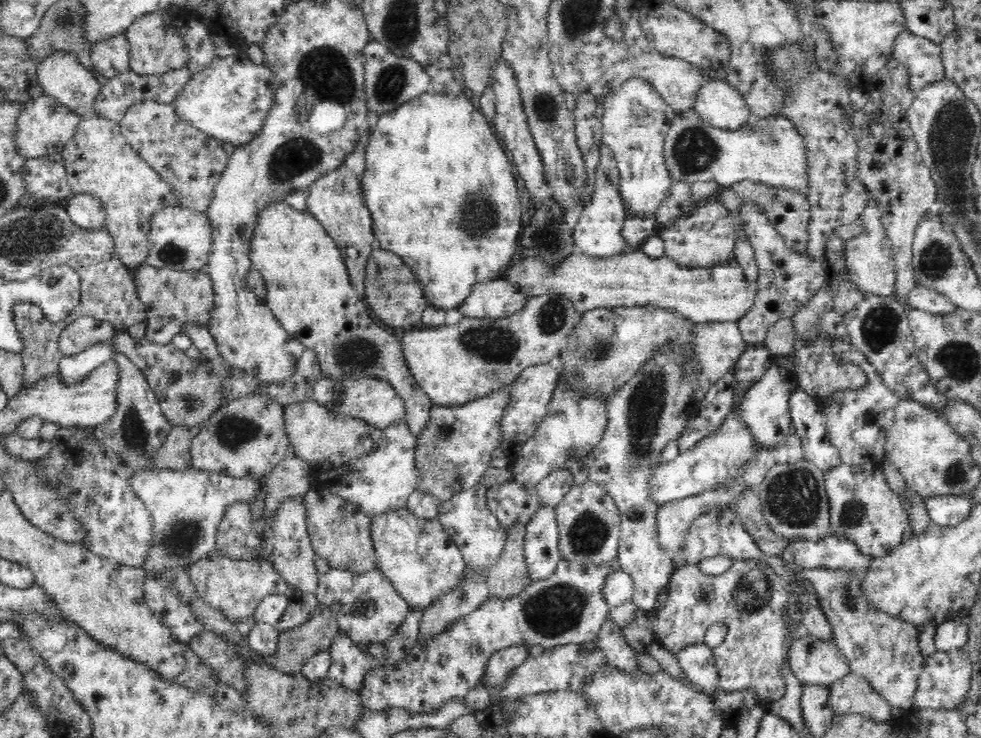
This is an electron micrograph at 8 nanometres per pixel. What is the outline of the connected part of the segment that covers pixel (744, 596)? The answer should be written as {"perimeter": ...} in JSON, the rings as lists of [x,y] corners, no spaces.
{"perimeter":[[[735,559],[726,572],[708,575],[700,569],[699,563],[690,563],[673,570],[666,591],[667,599],[661,609],[657,613],[647,612],[655,642],[662,648],[677,653],[686,646],[704,643],[708,628],[721,622],[727,628],[727,635],[720,646],[713,648],[713,653],[722,690],[751,690],[755,694],[756,704],[766,709],[785,695],[785,682],[779,670],[790,648],[790,634],[782,622],[781,610],[789,591],[788,584],[770,566],[760,561]]]}

